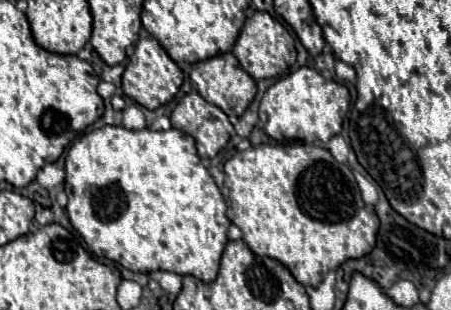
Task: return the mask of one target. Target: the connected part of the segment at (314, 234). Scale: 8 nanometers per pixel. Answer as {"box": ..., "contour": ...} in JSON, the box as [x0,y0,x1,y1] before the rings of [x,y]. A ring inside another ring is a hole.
{"box":[223,143,379,288],"contour":[[[272,143],[261,144],[261,146],[253,146],[251,150],[245,152],[237,152],[231,160],[225,162],[223,170],[225,170],[225,186],[229,188],[229,198],[231,198],[231,210],[233,210],[233,224],[243,232],[243,242],[259,256],[269,256],[279,260],[281,264],[285,264],[291,274],[295,276],[297,282],[301,282],[307,288],[315,288],[321,284],[321,280],[331,272],[337,270],[343,262],[353,260],[353,258],[363,258],[367,256],[373,248],[375,248],[375,238],[377,238],[377,230],[379,230],[379,218],[375,214],[375,208],[365,204],[357,186],[357,180],[351,172],[351,168],[347,164],[339,164],[335,162],[335,158],[331,156],[329,150],[315,146],[315,144],[307,143],[286,143],[283,146],[271,146]]]}

